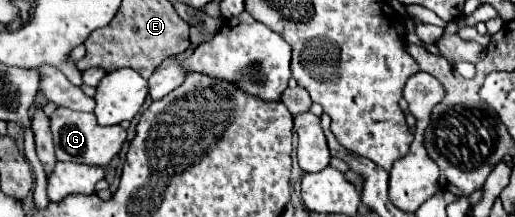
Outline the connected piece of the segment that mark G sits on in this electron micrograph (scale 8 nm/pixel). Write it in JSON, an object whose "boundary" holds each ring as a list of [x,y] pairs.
{"boundary":[[[57,108],[51,116],[51,132],[55,142],[55,156],[67,162],[81,162],[93,166],[107,166],[109,160],[121,150],[127,134],[121,126],[99,126],[95,114]]]}

